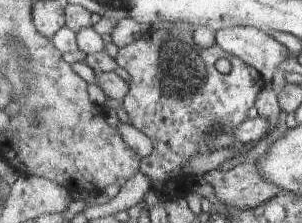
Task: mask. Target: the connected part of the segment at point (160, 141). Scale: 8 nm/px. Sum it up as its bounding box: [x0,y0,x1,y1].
[116,24,266,199]

